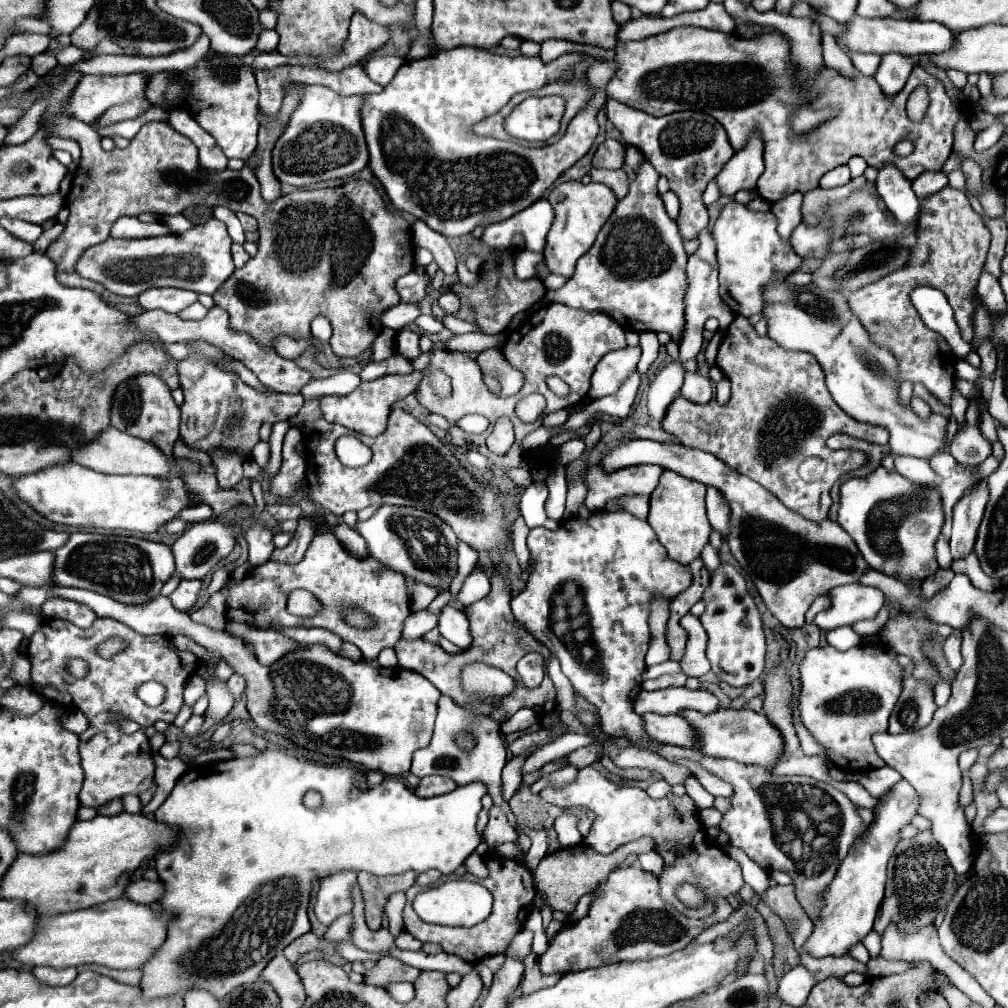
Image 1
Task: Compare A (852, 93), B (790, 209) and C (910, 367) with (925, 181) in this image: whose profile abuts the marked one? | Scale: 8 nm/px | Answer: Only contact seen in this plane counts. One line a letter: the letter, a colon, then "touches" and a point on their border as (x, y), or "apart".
A: touches (925, 172)
B: apart
C: touches (935, 192)

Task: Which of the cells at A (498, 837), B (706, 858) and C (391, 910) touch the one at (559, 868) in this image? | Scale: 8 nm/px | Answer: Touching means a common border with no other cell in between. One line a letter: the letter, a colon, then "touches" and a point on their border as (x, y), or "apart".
A: apart
B: touches (625, 843)
C: apart

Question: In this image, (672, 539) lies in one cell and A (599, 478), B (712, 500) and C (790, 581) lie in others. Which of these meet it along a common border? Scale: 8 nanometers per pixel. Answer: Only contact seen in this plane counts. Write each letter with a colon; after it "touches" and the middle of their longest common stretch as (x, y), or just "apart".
A: touches (657, 483)
B: touches (706, 509)
C: touches (686, 478)

